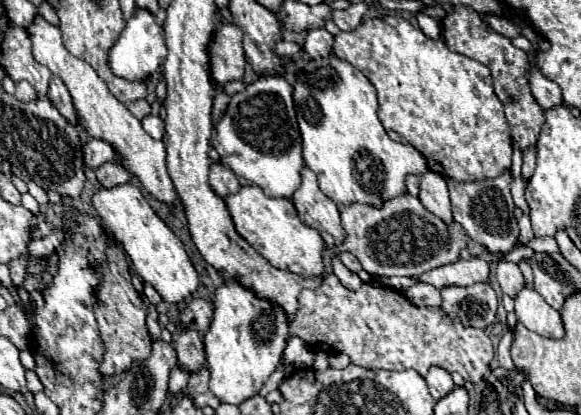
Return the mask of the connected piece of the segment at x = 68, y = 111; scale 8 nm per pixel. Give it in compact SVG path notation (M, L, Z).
M54 76L52 82L50 82L48 98L56 104L56 108L62 112L62 116L66 116L68 120L74 120L76 118L76 110L74 110L74 104L72 104L72 96L70 96L68 88L64 86L64 82L58 76Z

